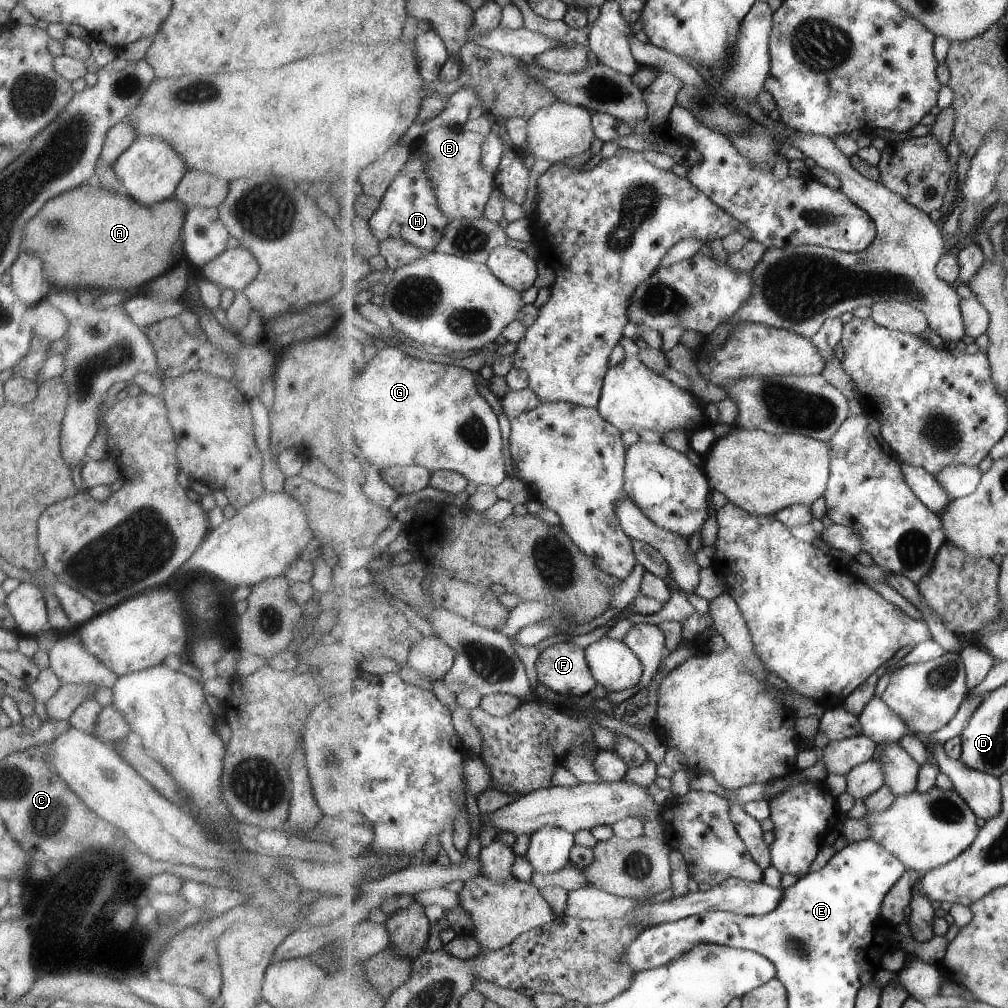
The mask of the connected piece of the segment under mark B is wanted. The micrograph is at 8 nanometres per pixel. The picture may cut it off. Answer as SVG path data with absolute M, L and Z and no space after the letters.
M464 126L453 128L437 127L431 129L425 135L425 138L417 145L419 150L411 154L419 153L428 162L428 177L436 182L436 191L438 192L440 206L443 212L453 221L455 219L473 218L484 215L485 207L496 187L494 183L495 175L490 175L481 164L482 148L485 142L485 135L467 130Z

